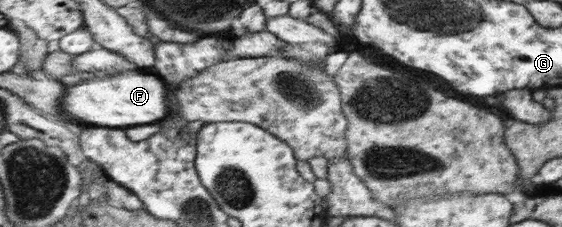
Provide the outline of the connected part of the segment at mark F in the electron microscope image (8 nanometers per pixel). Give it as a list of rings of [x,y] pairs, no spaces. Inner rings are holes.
[[[124,71],[102,77],[91,77],[66,88],[63,109],[73,121],[98,127],[124,127],[150,125],[166,120],[171,106],[168,87],[164,79],[156,73]]]

